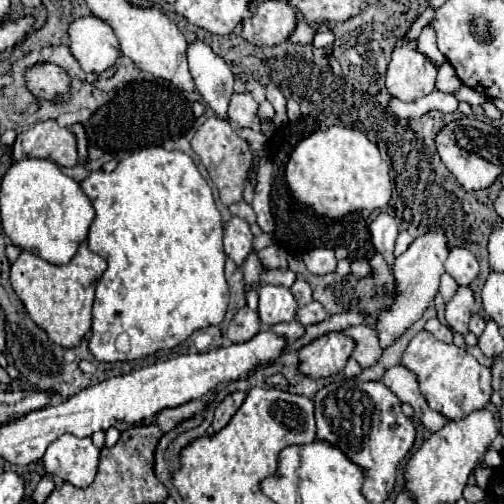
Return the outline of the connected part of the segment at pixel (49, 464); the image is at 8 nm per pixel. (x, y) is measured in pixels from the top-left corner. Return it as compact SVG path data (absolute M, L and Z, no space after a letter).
M72 434L60 436L42 456L42 466L48 476L58 476L76 488L88 488L96 476L100 448L90 438L76 438Z

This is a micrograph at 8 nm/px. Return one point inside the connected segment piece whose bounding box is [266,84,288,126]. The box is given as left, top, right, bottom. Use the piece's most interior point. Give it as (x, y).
(273, 95)

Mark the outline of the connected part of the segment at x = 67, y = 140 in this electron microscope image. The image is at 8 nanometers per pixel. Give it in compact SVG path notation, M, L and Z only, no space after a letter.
M56 120L38 122L18 134L12 146L12 158L48 158L60 166L72 168L78 162L76 138L68 128L60 128Z

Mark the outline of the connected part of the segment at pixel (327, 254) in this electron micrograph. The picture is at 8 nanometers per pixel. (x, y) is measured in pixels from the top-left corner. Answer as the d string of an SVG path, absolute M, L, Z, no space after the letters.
M314 248L304 254L304 264L312 274L328 274L336 270L336 258L334 250L330 248Z

